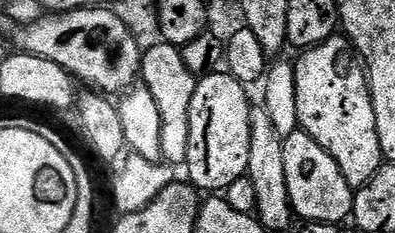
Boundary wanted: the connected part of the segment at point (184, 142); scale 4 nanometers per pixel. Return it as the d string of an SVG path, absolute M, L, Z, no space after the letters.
M158 41L158 46L153 46L144 51L141 55L141 72L140 81L151 92L151 96L155 96L155 105L159 108L159 120L163 120L163 128L161 129L161 139L163 140L163 159L169 164L184 163L187 156L187 148L189 147L189 137L191 136L191 96L195 96L195 88L198 79L187 68L187 64L183 64L183 56L180 49L170 46L168 42Z

